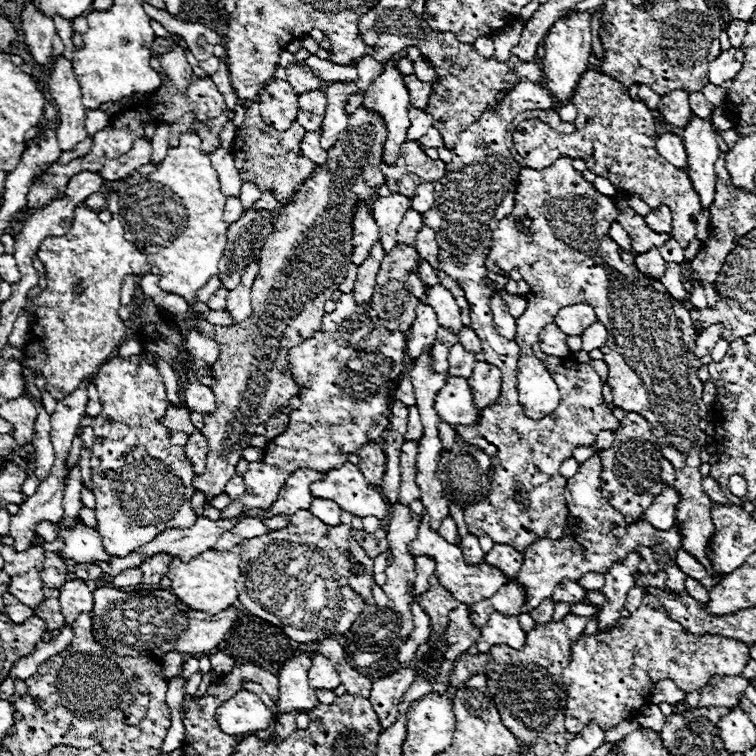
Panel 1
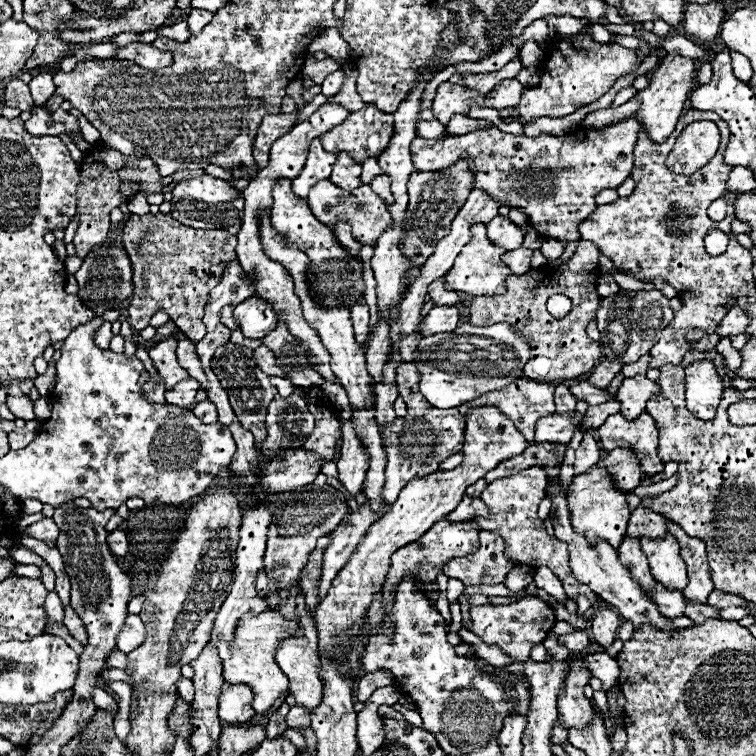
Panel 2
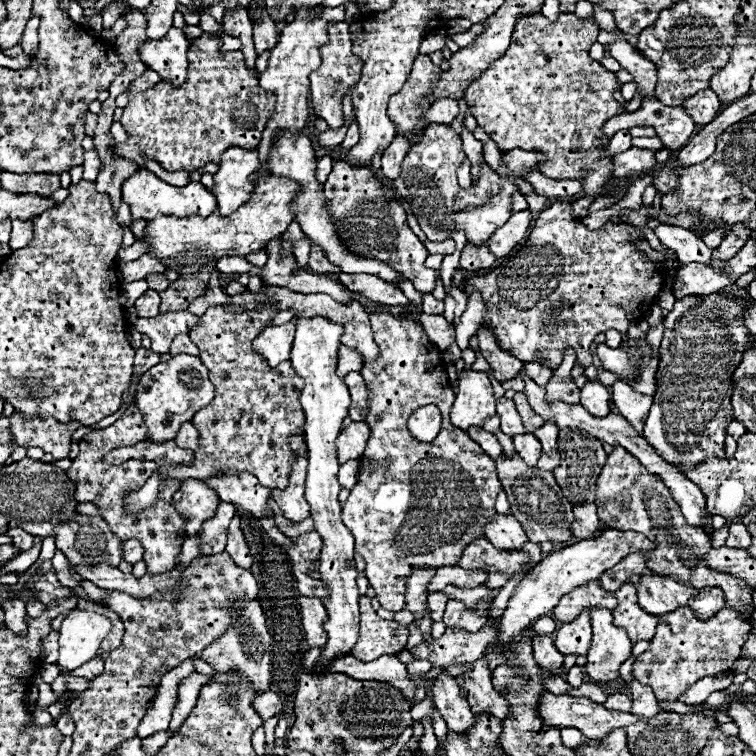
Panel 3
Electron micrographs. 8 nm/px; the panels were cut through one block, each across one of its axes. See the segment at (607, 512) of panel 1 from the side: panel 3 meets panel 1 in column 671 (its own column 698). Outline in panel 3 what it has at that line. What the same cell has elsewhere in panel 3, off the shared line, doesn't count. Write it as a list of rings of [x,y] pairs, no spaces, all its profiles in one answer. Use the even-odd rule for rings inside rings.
[[[614,446],[614,450],[608,454],[606,464],[598,476],[594,504],[598,506],[600,520],[608,528],[622,530],[622,532],[628,532],[628,530],[640,532],[656,544],[654,552],[646,552],[646,558],[650,558],[650,562],[646,562],[646,564],[652,572],[672,574],[680,582],[690,580],[694,588],[708,588],[708,586],[724,588],[726,606],[738,610],[740,616],[750,622],[750,612],[744,606],[752,602],[752,590],[744,584],[744,580],[740,580],[736,576],[722,574],[722,572],[712,572],[712,568],[708,568],[704,564],[704,552],[708,552],[708,548],[712,548],[710,536],[702,528],[694,528],[684,520],[684,516],[680,512],[680,504],[676,504],[668,486],[662,484],[660,476],[652,476],[640,464],[640,460],[636,460],[636,456],[632,456],[626,448]],[[680,544],[686,544],[686,552],[678,552]],[[662,548],[664,548],[664,552],[662,552]]]

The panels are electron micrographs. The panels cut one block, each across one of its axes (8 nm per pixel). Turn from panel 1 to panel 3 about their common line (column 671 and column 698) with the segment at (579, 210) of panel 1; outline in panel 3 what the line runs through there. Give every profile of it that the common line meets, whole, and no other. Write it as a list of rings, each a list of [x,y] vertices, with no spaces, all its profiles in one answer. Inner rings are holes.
[[[730,298],[728,316],[666,316],[664,318],[664,338],[660,346],[660,366],[656,370],[656,394],[654,404],[648,412],[644,424],[644,438],[660,452],[668,462],[682,464],[684,468],[696,466],[708,456],[724,456],[726,426],[734,420],[728,392],[732,368],[744,358],[744,348],[748,348],[750,330],[744,326],[746,308]]]

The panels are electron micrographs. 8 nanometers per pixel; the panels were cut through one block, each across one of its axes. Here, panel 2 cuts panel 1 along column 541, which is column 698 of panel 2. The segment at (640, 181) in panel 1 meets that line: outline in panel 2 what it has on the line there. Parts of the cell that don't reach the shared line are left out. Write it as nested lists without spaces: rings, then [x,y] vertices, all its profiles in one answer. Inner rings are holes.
[[[703,120],[689,124],[677,138],[666,160],[670,172],[692,174],[712,160],[720,145],[720,132],[712,121]]]

